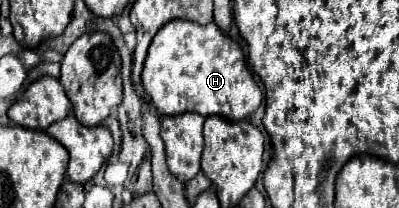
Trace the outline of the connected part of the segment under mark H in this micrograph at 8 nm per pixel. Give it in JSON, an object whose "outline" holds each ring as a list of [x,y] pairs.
{"outline":[[[170,20],[154,36],[142,68],[142,86],[158,114],[174,116],[196,112],[200,116],[224,116],[246,120],[260,104],[262,92],[246,68],[240,46],[214,22],[208,26],[188,20]]]}

